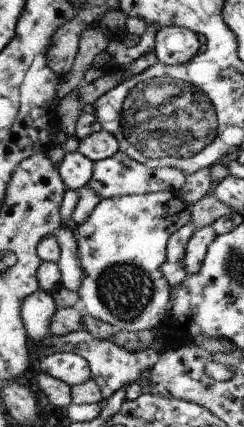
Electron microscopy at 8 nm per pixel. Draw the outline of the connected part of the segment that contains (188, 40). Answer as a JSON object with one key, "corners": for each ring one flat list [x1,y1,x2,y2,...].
{"corners":[[187,27,160,28,155,38,155,56,166,65,189,62,199,52,199,39,196,30]]}

